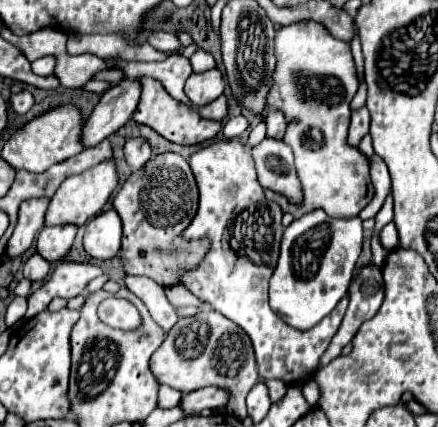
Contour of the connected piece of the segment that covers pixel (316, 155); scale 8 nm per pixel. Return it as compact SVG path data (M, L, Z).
M300 21L276 31L274 55L278 63L272 73L268 105L286 115L288 129L284 141L294 151L304 201L294 205L282 193L272 193L272 189L264 191L266 197L294 217L302 217L312 209L324 209L328 215L340 219L356 217L372 201L374 187L370 183L368 157L348 145L350 101L358 89L350 45L336 41L336 37L332 37L324 25L316 25L316 21Z

